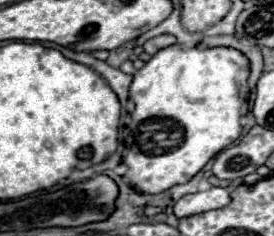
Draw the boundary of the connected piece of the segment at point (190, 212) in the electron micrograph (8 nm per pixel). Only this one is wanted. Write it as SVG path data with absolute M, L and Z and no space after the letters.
M212 186L206 192L186 194L184 198L180 198L174 206L174 214L178 218L186 218L186 216L194 216L194 214L200 214L200 212L224 208L228 204L230 204L230 190Z

